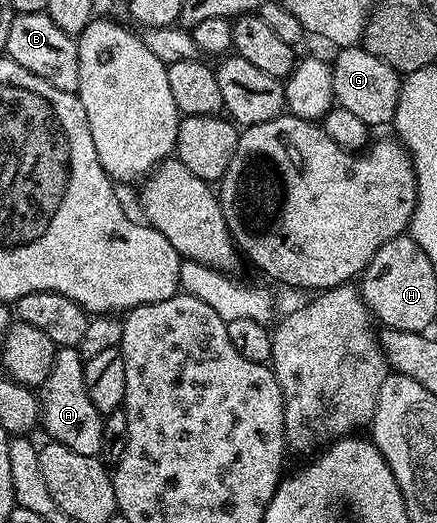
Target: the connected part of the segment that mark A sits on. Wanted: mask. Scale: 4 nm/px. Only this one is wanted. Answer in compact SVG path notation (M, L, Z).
M57 348L54 367L50 367L50 375L46 375L46 383L38 393L42 429L49 433L51 440L70 447L70 451L78 451L78 455L100 457L104 447L104 417L98 407L90 403L84 362L79 348Z

